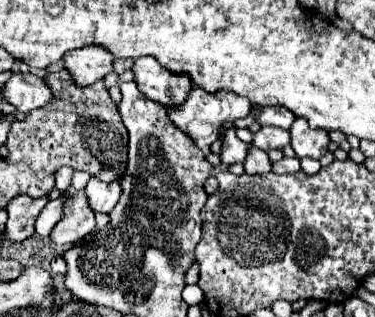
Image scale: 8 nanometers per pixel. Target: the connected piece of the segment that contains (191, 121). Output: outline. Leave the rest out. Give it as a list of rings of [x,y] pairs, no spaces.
[[[193,86],[189,100],[179,110],[169,110],[169,118],[171,122],[175,122],[175,126],[179,126],[185,134],[191,136],[191,140],[203,150],[203,154],[209,154],[211,144],[219,138],[219,130],[239,118],[245,118],[249,112],[251,112],[251,102],[247,102],[247,98],[239,98],[237,94],[227,94],[227,92],[203,94]]]

